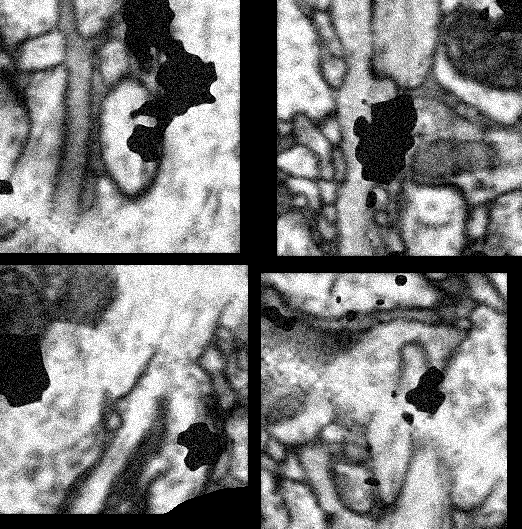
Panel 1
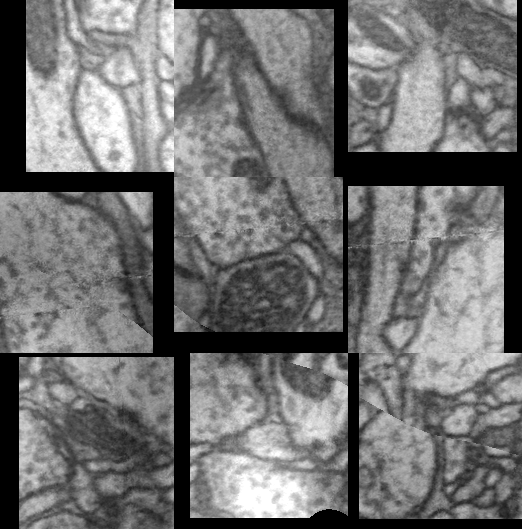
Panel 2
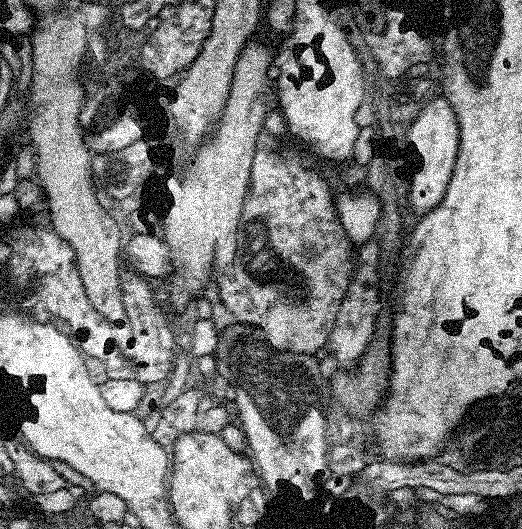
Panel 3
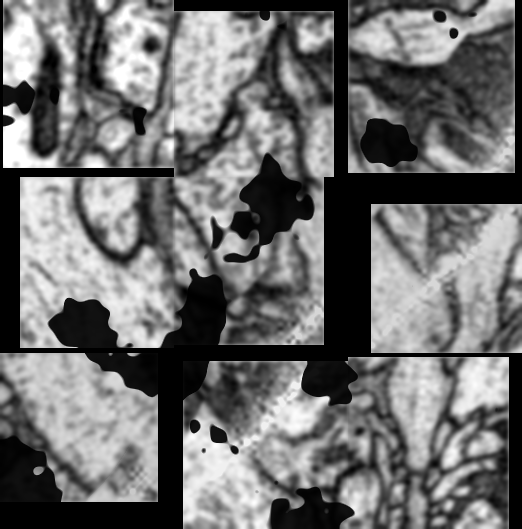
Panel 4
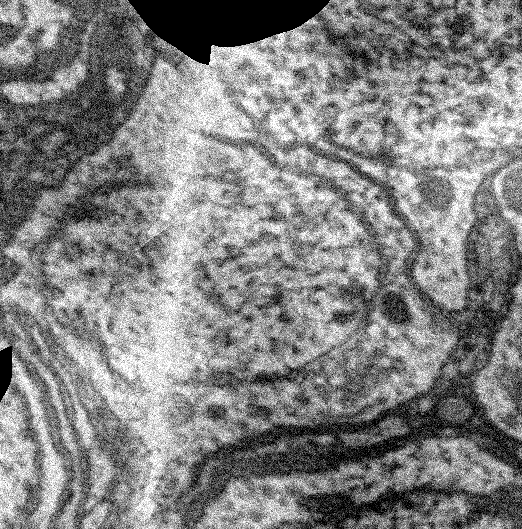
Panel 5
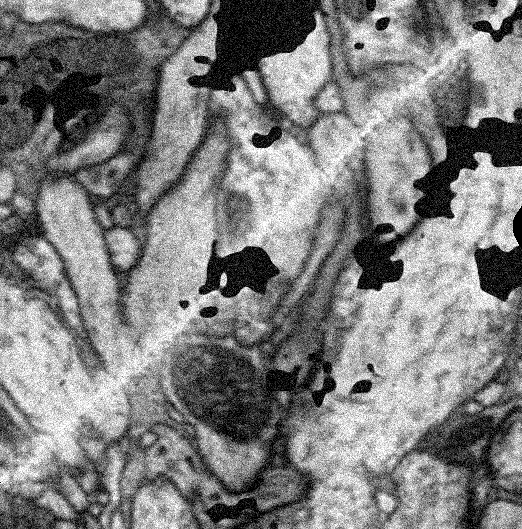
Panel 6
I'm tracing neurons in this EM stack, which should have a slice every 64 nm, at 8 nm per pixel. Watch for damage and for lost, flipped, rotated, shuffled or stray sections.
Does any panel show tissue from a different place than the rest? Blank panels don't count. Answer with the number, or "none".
5

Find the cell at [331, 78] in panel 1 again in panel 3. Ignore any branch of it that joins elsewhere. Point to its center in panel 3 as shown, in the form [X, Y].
[123, 396]

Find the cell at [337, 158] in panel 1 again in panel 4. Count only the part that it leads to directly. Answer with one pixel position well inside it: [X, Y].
[435, 475]

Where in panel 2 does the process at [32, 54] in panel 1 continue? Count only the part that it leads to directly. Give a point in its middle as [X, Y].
[166, 70]

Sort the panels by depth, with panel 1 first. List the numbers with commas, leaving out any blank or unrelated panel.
1, 4, 6, 2, 3

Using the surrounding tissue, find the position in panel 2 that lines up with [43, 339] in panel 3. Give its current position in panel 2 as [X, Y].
[461, 269]

